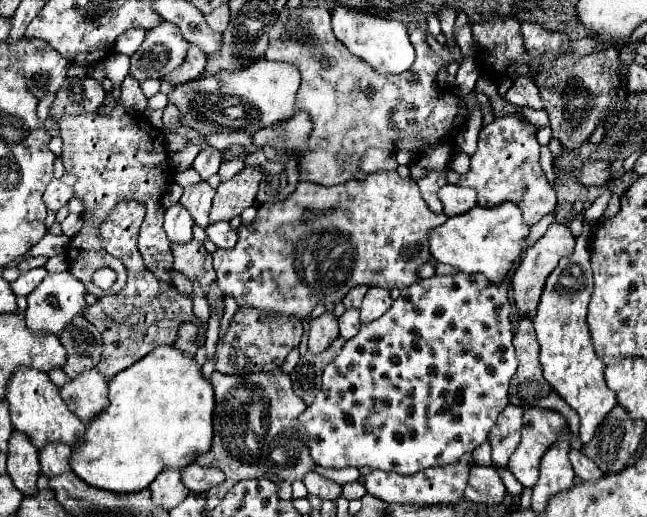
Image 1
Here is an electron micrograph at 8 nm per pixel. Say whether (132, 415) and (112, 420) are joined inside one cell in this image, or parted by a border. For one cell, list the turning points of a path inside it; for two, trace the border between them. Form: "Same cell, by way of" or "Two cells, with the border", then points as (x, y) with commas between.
Same cell, by way of (122, 422)

